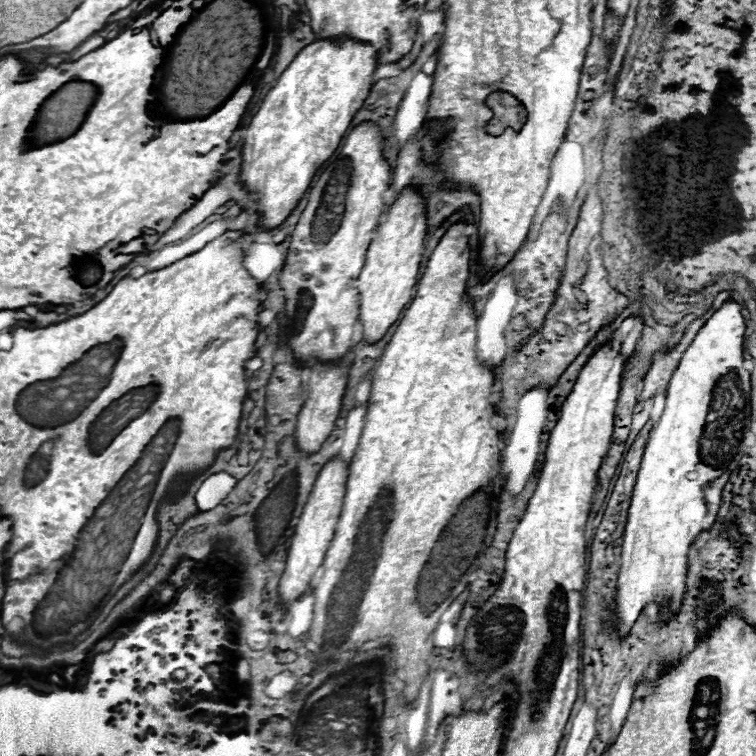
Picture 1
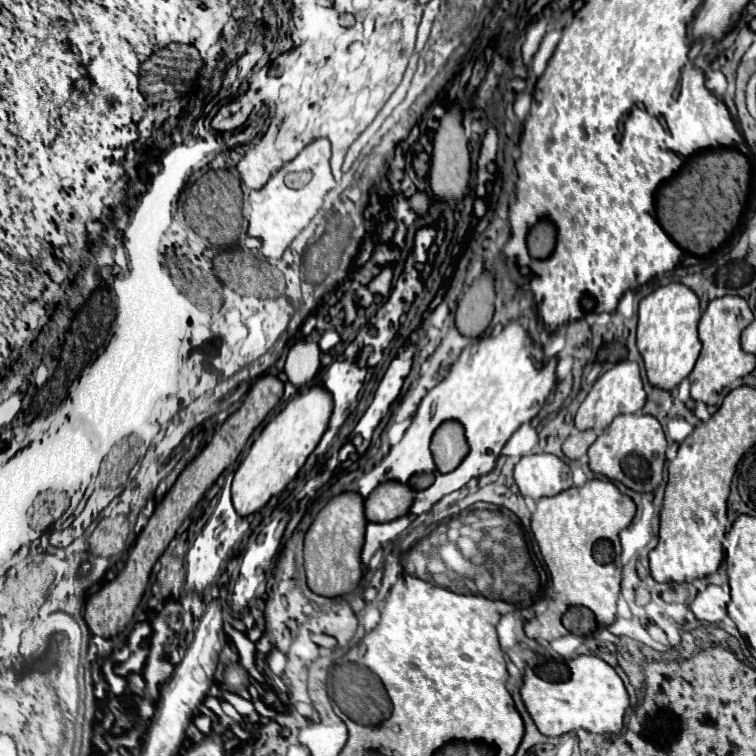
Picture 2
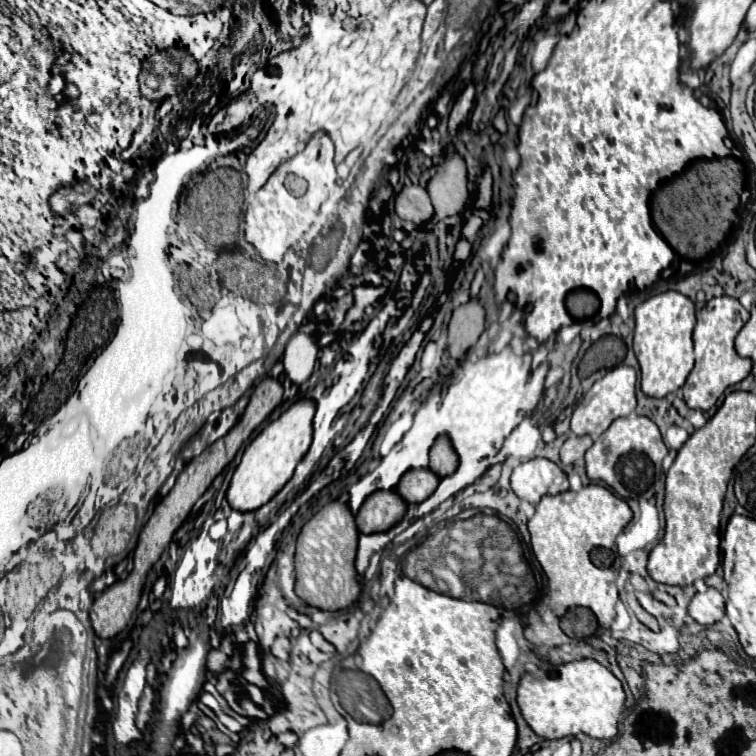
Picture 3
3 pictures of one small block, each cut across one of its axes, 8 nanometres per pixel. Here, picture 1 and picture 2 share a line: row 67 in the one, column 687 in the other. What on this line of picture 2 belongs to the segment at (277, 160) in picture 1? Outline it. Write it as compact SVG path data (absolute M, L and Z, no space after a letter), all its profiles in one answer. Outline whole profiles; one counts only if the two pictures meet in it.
M666 284L640 302L636 344L644 360L646 378L654 388L674 390L692 372L700 354L698 320L700 302L684 284Z

